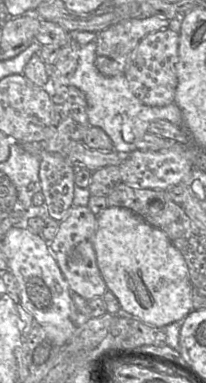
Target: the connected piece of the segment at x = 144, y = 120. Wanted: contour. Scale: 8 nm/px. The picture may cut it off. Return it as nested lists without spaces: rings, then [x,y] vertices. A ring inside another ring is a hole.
[[[95,41],[80,47],[72,85],[85,95],[90,125],[101,128],[110,137],[113,150],[123,157],[135,151],[137,142],[148,132],[149,124],[154,120],[168,120],[186,131],[182,113],[175,103],[163,107],[145,105],[132,93],[124,74],[112,77],[102,75],[95,66],[95,50]]]

